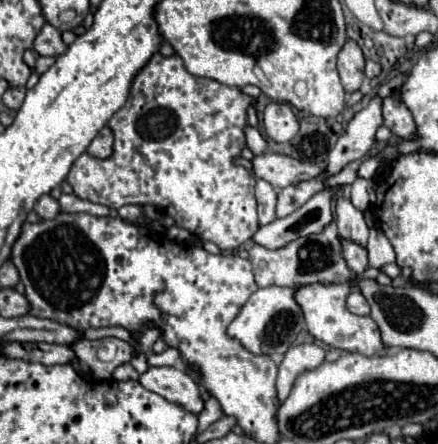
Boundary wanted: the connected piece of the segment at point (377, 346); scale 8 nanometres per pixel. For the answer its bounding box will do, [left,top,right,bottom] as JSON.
[295,267,385,357]

